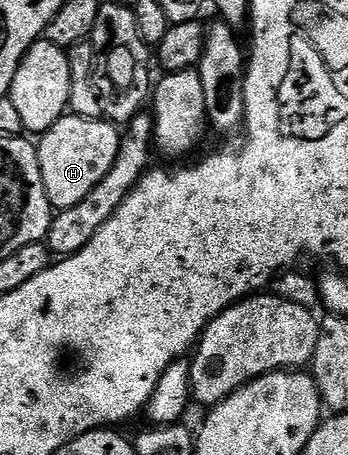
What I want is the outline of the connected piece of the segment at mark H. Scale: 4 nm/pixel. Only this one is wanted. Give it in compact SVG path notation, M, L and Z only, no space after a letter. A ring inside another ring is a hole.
M65 115L42 134L36 154L40 160L42 183L53 210L69 209L82 203L82 199L86 199L86 195L90 195L90 191L94 191L94 187L106 179L120 154L122 133L116 129L119 128L113 122L100 117L86 119Z

